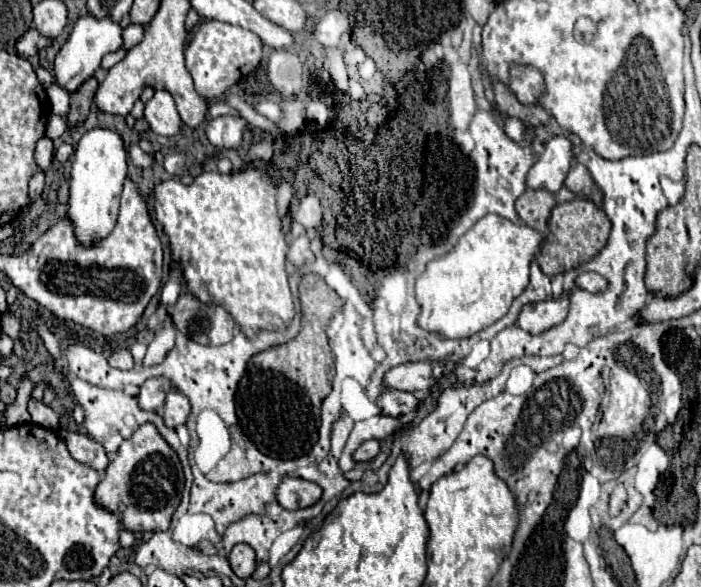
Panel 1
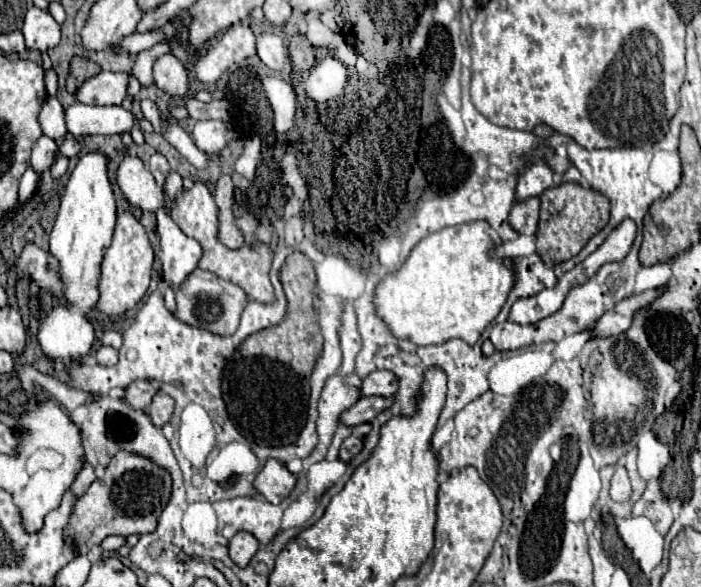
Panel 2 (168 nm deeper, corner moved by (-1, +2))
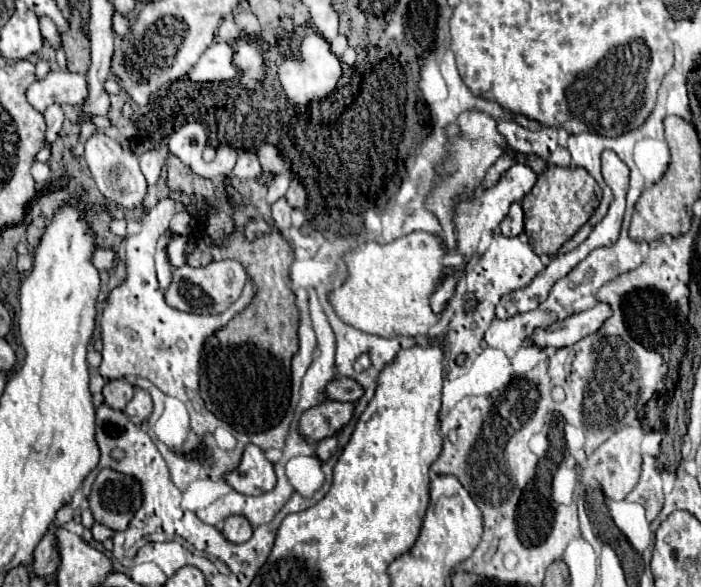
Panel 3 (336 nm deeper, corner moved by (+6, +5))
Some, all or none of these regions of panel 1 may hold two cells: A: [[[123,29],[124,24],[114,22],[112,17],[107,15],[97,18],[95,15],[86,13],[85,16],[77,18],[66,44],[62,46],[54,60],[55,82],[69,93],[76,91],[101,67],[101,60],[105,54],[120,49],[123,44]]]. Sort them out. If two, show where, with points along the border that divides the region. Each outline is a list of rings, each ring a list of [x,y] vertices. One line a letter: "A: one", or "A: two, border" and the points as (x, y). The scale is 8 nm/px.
A: one

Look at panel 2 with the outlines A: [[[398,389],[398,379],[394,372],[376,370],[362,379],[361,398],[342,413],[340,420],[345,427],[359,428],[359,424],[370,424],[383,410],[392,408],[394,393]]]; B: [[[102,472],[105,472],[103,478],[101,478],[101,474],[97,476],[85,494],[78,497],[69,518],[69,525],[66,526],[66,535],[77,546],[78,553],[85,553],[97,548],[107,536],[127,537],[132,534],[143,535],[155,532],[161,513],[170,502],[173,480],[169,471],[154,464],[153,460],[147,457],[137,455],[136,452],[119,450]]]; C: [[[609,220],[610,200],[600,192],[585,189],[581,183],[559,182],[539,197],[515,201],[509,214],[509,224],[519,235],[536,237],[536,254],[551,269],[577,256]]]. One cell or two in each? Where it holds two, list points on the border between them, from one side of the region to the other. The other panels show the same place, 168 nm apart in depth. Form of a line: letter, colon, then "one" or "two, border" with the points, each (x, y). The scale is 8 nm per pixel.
A: two, border (362, 395), (377, 395), (391, 397)
B: one
C: two, border (539, 197), (538, 224), (534, 235)

